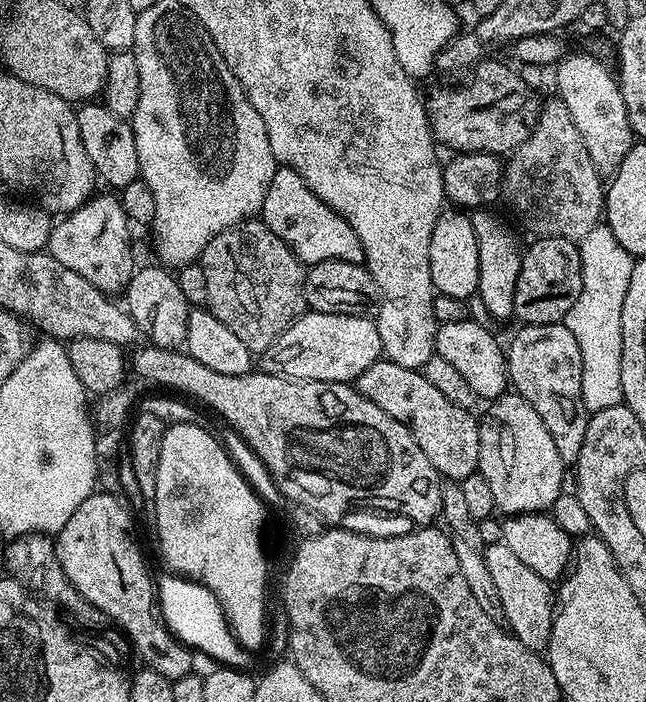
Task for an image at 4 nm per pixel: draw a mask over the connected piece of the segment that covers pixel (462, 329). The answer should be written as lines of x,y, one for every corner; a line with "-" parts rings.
475,318
439,325
436,330
435,355
446,358
446,362
451,362
462,373
462,378
470,386
470,390
474,390
474,394
481,401
497,400
509,391
508,358
505,349
492,337
491,330
483,328

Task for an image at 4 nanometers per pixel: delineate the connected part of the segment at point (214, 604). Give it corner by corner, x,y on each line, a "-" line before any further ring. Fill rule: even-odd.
167,574
157,585
158,607
164,623
184,644
199,650
223,667
247,669
251,651
237,642
225,618
221,604
212,591
199,581

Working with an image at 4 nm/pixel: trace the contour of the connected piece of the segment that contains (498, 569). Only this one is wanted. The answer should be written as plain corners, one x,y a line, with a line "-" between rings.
502,542
483,549
486,558
486,570
490,570
490,578
494,582
494,590
498,590
500,616
508,622
507,631
522,642
530,650
543,653
548,647
550,630
552,629
552,614
554,611
554,588
547,580
543,580
530,566
525,566
521,560
510,551
510,546

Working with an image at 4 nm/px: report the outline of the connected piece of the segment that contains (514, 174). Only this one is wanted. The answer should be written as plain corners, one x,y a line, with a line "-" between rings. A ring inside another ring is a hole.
548,98
543,101
540,117
534,126
532,136
526,138
511,152
504,164
504,181
500,187
503,203
512,207
514,215
520,219
520,224
533,237
553,236
579,241
596,224
601,223
604,215
605,185
594,170
594,162
590,162
590,154
586,154
586,146
574,126
574,118
570,118
570,110
559,98

